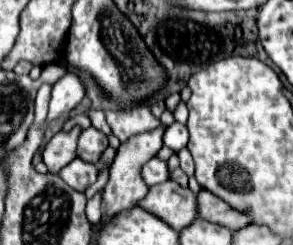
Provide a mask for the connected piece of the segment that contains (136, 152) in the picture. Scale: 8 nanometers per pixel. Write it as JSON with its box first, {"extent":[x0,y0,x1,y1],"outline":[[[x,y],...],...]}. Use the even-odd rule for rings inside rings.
{"extent":[102,127,164,219],"outline":[[[158,127],[150,133],[142,133],[142,135],[134,135],[130,137],[126,143],[120,145],[118,153],[116,153],[116,159],[110,167],[110,177],[108,177],[108,183],[102,191],[102,203],[104,203],[104,213],[106,213],[106,219],[112,219],[114,215],[118,215],[122,209],[132,209],[138,205],[140,199],[144,199],[144,195],[148,193],[148,187],[146,183],[142,181],[140,177],[140,169],[142,165],[152,159],[158,149],[162,147],[162,133],[164,133],[164,127]]]}

